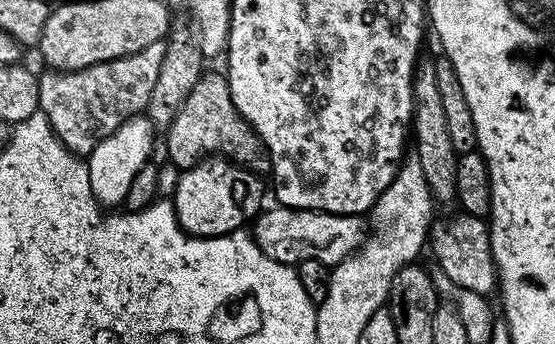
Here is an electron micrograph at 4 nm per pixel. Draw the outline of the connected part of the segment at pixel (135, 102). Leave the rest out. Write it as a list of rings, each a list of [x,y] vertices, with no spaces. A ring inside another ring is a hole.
[[[165,39],[154,41],[147,45],[147,49],[139,49],[139,53],[131,53],[127,57],[119,57],[115,61],[103,61],[99,65],[91,65],[87,69],[78,71],[46,70],[37,80],[39,85],[39,110],[47,117],[53,133],[72,155],[88,157],[119,125],[128,119],[138,118],[142,113],[148,112],[151,93],[155,89],[155,81],[159,78],[159,69],[163,66],[163,56],[167,53]]]

